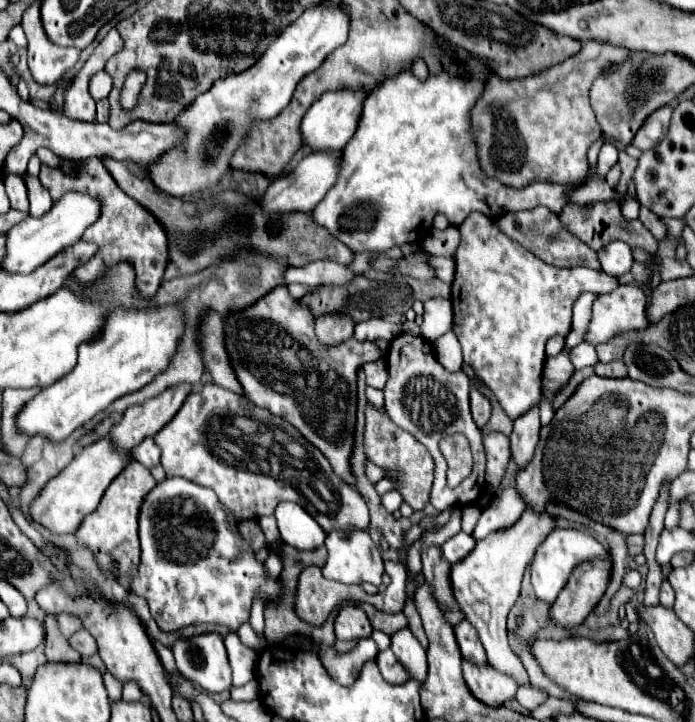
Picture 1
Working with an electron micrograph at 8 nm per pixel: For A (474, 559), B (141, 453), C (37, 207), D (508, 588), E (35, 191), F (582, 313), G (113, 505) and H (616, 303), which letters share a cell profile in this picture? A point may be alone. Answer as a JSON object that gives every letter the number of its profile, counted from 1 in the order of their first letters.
{"A":1,"B":2,"C":3,"D":1,"E":3,"F":4,"G":5,"H":6}

